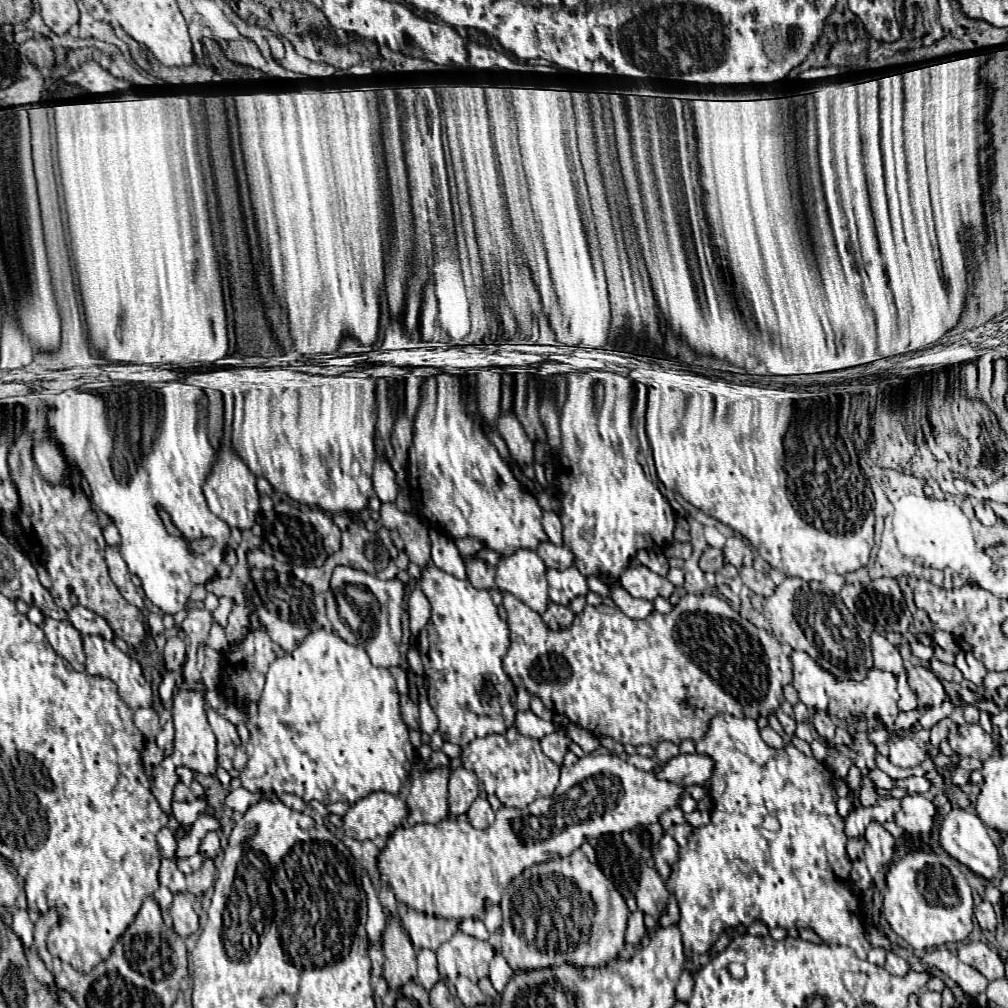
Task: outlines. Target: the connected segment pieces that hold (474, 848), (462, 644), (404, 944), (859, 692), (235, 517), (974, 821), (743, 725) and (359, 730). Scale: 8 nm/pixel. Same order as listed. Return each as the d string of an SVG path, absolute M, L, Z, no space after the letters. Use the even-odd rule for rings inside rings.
M591 753L581 757L575 765L561 769L559 784L555 789L557 799L555 797L541 799L525 811L501 807L497 811L495 823L485 831L473 829L465 815L459 819L447 817L437 825L425 823L397 829L389 837L387 849L383 849L379 855L381 881L387 881L391 885L399 903L407 905L407 909L413 909L417 913L429 913L431 917L439 916L457 921L465 919L483 921L487 905L499 903L503 889L509 885L513 877L523 873L523 869L557 857L569 857L589 839L631 831L637 825L659 823L661 815L667 809L679 807L679 799L683 793L685 789L681 785L663 781L655 773L639 771L637 767L629 765L627 761L619 759L613 753Z
M435 565L423 567L419 587L431 603L431 617L418 636L418 650L425 670L425 683L429 689L429 705L439 717L439 735L443 737L443 741L455 743L465 749L473 739L493 733L505 733L510 728L507 727L507 707L513 707L513 683L505 675L501 659L511 645L511 631L499 617L489 591L479 591L467 579L457 579Z
M387 915L383 949L385 949L383 977L387 979L389 987L393 989L403 987L417 977L417 957L411 939L407 937L407 931L401 927L395 915Z
M803 651L791 653L793 661L793 687L799 693L799 699L811 710L825 710L831 717L837 717L845 723L857 723L857 721L869 721L871 717L877 717L879 723L885 727L893 725L895 717L899 715L899 693L897 693L897 681L895 675L881 669L869 669L863 681L841 681L833 673L825 671L817 665L815 659L811 659Z
M221 447L217 453L217 463L213 465L205 487L203 487L205 499L209 503L209 509L223 519L229 527L237 527L241 531L251 529L256 523L256 516L260 512L260 494L256 487L256 477L245 467L245 463L239 459L239 455L231 447Z
M953 807L951 813L947 813L947 817L941 823L941 847L959 863L967 865L973 873L985 877L985 879L995 879L1001 867L1001 859L999 859L999 851L995 847L995 843L991 841L991 837L987 835L987 829L983 823L979 823L979 817L975 813L969 813L961 807Z
M727 713L715 715L707 735L695 745L697 753L715 759L715 773L707 785L713 799L711 823L693 831L687 847L679 855L673 879L685 949L693 955L703 955L725 929L737 927L741 915L727 909L771 909L771 917L779 927L813 929L827 945L847 945L859 959L867 959L871 945L865 937L867 927L859 909L859 897L849 881L851 861L845 851L845 823L835 807L837 795L827 765L805 757L793 743L787 743L781 751L767 747L759 737L755 719L737 719ZM767 817L775 823L773 829L767 829Z
M325 629L309 633L305 637L305 641L295 647L295 651L285 653L283 657L279 657L279 659L275 659L271 663L269 673L267 673L267 681L265 681L265 689L263 689L261 699L259 699L259 713L257 713L257 717L253 721L251 719L247 721L247 729L251 733L249 741L245 743L245 749L247 749L247 755L249 755L249 763L241 771L241 787L245 787L251 793L266 791L273 791L277 795L293 793L293 795L299 795L305 803L317 799L323 805L337 803L337 801L355 803L357 799L363 799L363 797L367 797L373 791L385 791L385 793L397 795L401 785L409 779L409 771L411 771L411 767L415 763L415 749L413 749L413 745L409 741L409 727L401 719L399 693L397 693L395 679L389 673L389 669L381 669L381 667L371 665L371 661L367 657L367 651L361 645L349 645L337 633L325 631Z

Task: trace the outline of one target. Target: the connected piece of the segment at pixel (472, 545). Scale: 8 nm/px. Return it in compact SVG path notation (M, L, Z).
M467 537L467 539L463 539L463 541L457 541L457 549L459 549L459 553L461 553L463 557L467 557L467 555L479 553L479 551L483 549L483 543L477 541L477 539L473 539L473 537Z

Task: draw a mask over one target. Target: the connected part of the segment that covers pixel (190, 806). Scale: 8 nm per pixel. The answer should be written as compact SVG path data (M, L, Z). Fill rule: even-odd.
M197 797L193 801L181 801L181 803L173 801L173 817L187 827L191 827L197 821L197 817L207 811L209 811L207 797Z

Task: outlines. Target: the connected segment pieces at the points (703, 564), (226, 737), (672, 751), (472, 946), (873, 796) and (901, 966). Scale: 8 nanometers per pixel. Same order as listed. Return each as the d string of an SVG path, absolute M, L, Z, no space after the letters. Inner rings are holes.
M707 547L703 551L703 557L699 561L699 567L703 571L719 571L723 567L723 551L715 547Z
M207 709L207 717L209 717L209 725L217 737L217 763L225 771L231 773L233 771L233 765L231 765L233 755L235 755L237 747L241 745L237 729L233 723L229 723L221 715L217 715L213 709Z
M663 741L663 743L657 745L657 757L659 757L659 763L661 765L665 765L667 761L671 761L677 755L679 755L679 747L677 745L673 745L669 741Z
M459 931L451 941L437 949L436 956L441 978L451 982L461 975L479 981L481 977L487 977L493 949L487 941L477 941L475 937Z
M863 777L861 781L861 795L859 795L859 801L863 807L869 807L869 805L875 805L877 801L877 793L875 793L875 785Z
M887 953L887 963L885 963L885 969L891 973L891 975L907 975L907 971L909 971L909 963L903 959L903 957L899 957L899 955L895 955L895 953Z

